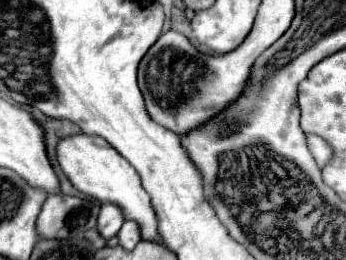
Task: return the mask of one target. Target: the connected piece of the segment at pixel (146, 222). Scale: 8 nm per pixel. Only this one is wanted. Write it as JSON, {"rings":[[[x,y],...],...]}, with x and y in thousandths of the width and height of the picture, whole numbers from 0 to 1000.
{"rings":[[[251,515],[188,523],[165,554],[165,623],[223,731],[286,777],[332,777],[338,792],[355,792],[361,838],[402,854],[413,923],[465,923],[454,900],[454,838],[431,746],[408,715],[402,669],[303,531]]]}

